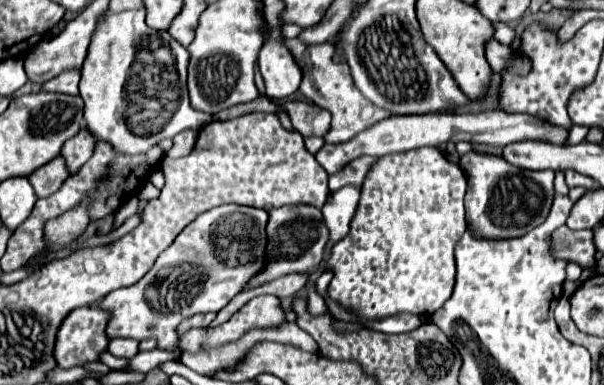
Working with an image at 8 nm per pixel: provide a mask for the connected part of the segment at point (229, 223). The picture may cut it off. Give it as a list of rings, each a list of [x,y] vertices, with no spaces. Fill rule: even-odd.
[[[222,204],[190,222],[156,260],[154,268],[134,286],[110,292],[98,306],[112,312],[106,334],[110,338],[156,338],[158,348],[176,348],[178,336],[176,326],[182,318],[194,316],[198,312],[220,312],[236,294],[240,294],[252,276],[256,276],[266,266],[266,222],[268,212],[258,208],[248,208],[240,204]]]

